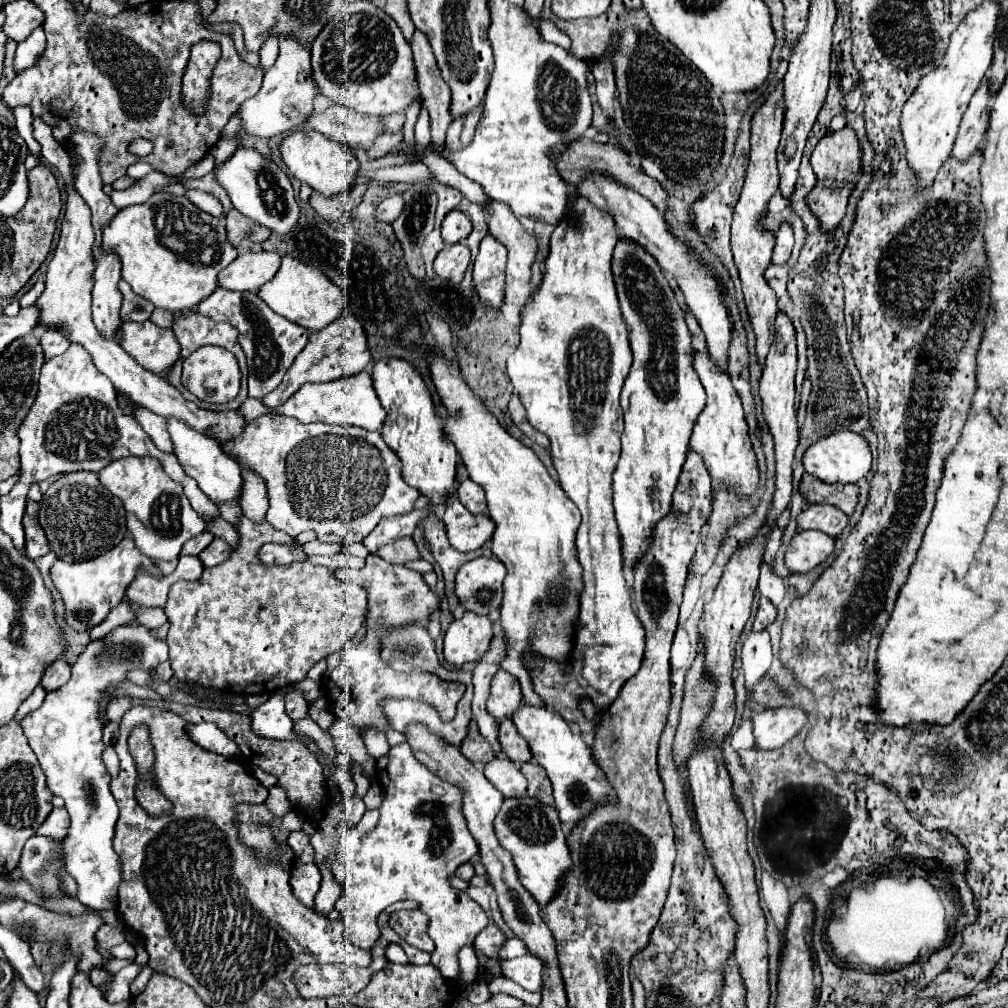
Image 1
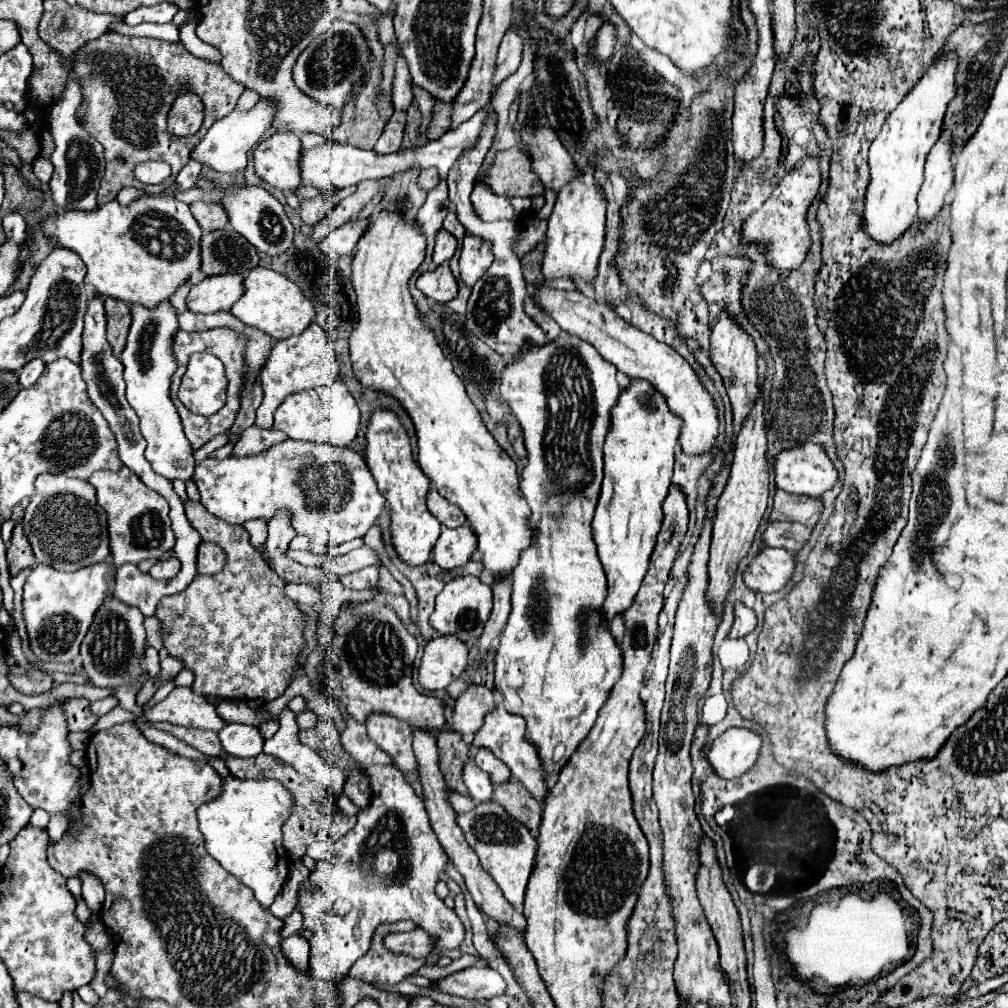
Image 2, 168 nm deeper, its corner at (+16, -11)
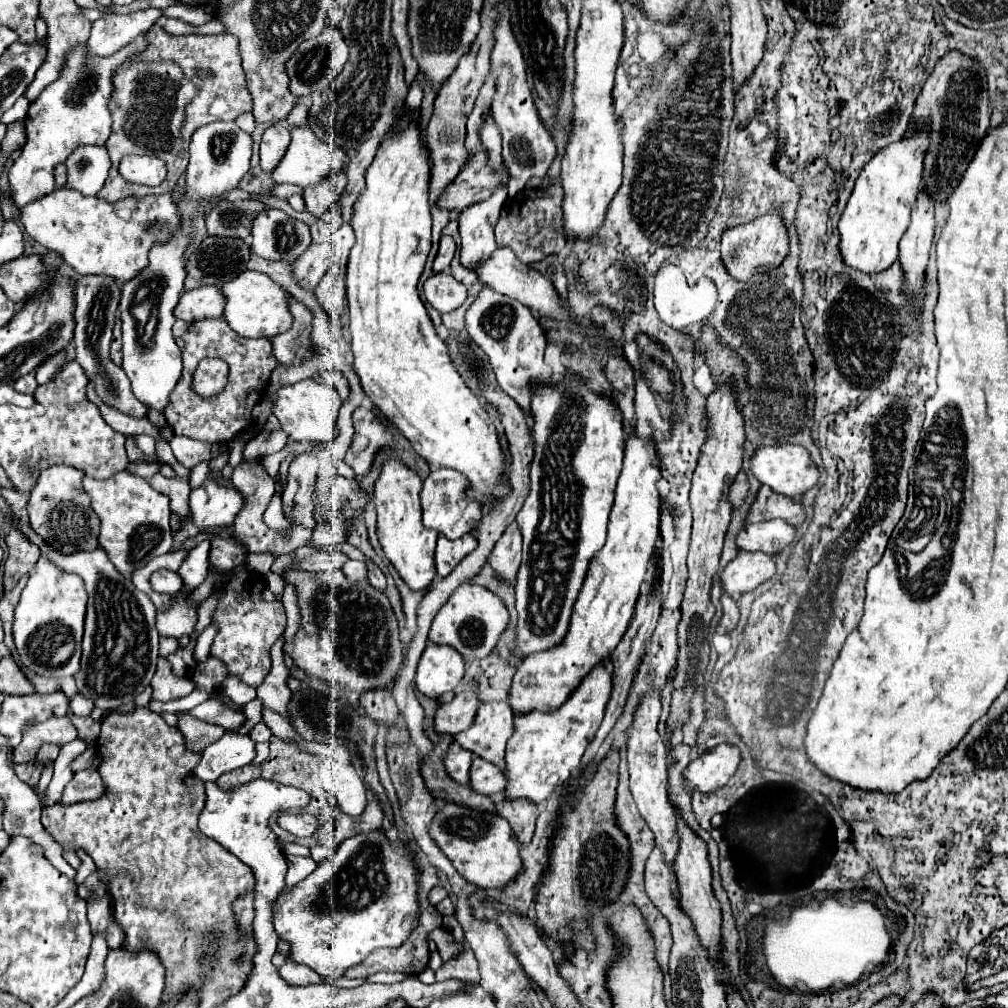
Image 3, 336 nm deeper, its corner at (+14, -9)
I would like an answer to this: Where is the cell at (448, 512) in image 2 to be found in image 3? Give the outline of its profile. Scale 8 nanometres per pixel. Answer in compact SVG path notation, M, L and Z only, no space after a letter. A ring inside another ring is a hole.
M438 469L428 475L422 487L422 509L424 509L424 525L444 533L448 539L458 539L470 531L470 525L482 517L482 505L474 505L470 497L464 495L466 479L454 469Z

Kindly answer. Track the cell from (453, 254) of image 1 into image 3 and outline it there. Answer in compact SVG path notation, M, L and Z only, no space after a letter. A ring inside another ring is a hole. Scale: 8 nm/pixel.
M436 273L426 279L424 295L440 313L448 313L464 303L466 287L450 273Z

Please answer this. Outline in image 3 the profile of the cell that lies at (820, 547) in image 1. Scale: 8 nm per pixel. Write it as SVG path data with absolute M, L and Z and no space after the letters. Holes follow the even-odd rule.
M758 551L738 553L720 573L720 583L726 593L750 593L764 581L776 575L774 555Z

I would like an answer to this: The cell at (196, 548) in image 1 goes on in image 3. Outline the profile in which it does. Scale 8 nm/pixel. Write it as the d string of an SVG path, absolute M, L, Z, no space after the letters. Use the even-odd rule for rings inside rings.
M160 569L156 573L152 573L150 577L150 585L154 591L158 593L178 593L182 589L182 579L176 571L170 569Z

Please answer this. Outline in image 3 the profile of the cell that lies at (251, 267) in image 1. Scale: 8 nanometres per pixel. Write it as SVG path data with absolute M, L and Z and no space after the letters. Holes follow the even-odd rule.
M206 285L206 287L186 291L180 297L174 315L186 321L202 321L202 319L222 317L224 305L226 305L226 297L220 291L220 287Z

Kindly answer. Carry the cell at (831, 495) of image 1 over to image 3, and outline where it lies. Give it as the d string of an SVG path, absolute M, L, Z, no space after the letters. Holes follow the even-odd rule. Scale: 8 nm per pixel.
M762 485L760 491L758 491L758 499L752 505L746 523L760 523L760 521L776 519L776 517L798 527L806 521L806 511L804 511L804 505L798 499L778 495L768 485Z

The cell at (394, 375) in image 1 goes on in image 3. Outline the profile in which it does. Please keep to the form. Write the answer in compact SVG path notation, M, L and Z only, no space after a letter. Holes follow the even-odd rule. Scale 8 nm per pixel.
M386 459L380 469L380 477L376 479L372 499L376 503L378 511L378 539L386 553L386 557L392 561L400 577L412 587L412 589L426 589L434 577L434 547L438 533L434 529L424 527L422 523L422 507L420 507L420 491L422 491L422 479L416 471L406 467L400 459Z

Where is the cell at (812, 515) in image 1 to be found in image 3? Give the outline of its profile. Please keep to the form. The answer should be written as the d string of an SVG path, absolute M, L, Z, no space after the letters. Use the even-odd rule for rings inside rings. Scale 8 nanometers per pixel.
M774 519L756 525L746 525L738 533L736 543L744 551L764 551L776 555L784 547L788 547L794 539L796 539L796 527L788 525L786 521Z

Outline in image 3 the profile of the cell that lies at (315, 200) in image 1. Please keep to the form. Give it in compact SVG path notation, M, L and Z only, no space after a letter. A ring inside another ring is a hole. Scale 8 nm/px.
M330 177L330 181L324 181L322 185L306 187L302 197L306 201L306 211L310 211L314 217L320 217L334 201L340 199L342 191L346 189L346 177Z

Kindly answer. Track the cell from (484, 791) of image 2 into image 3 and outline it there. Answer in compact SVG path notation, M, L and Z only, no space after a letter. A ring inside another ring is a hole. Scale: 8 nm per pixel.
M452 743L448 755L444 757L444 765L448 775L462 783L462 785L470 785L470 765L472 765L472 753L462 749L458 743Z

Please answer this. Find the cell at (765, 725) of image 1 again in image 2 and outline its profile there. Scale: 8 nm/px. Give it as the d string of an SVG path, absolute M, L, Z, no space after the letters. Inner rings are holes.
M732 727L714 739L708 761L718 777L736 779L756 763L760 745L760 737L754 731Z

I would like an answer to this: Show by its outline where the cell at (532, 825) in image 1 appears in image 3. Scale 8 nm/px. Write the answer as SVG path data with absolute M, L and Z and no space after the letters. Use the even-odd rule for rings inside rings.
M446 803L442 813L436 813L434 825L430 825L434 841L450 857L456 871L470 883L484 889L502 889L510 885L522 871L520 841L504 817L492 811L476 811L456 803Z

